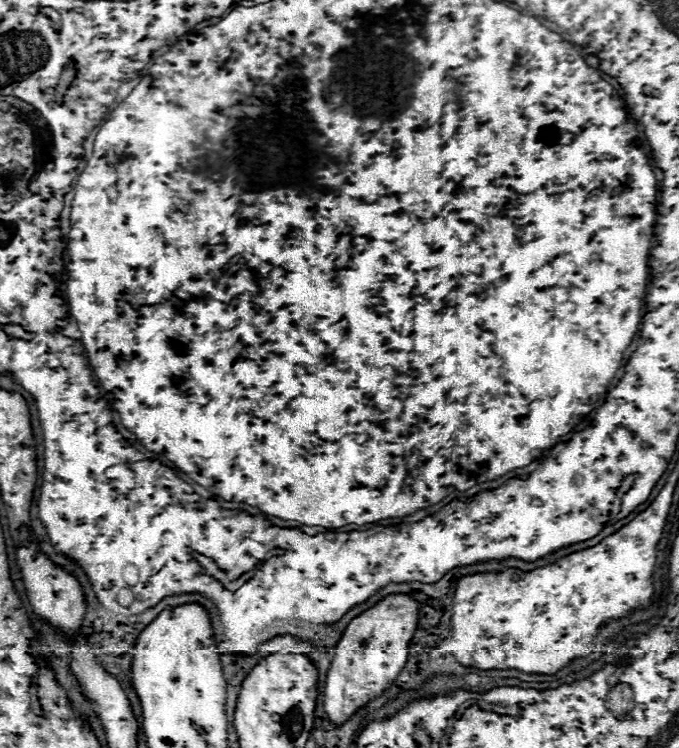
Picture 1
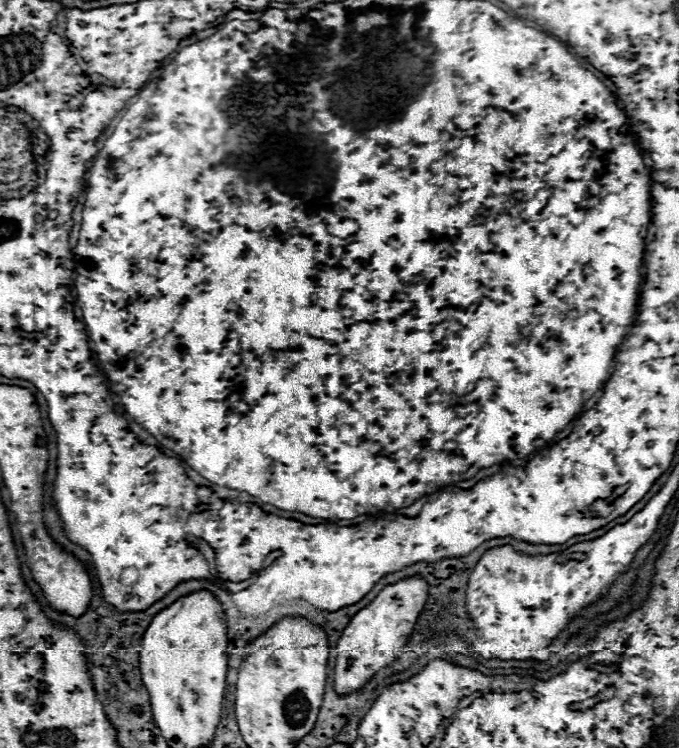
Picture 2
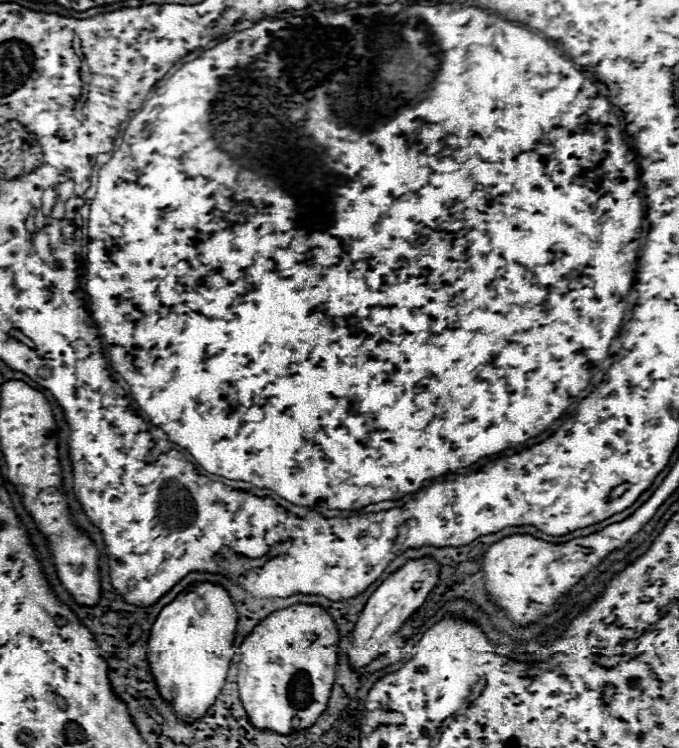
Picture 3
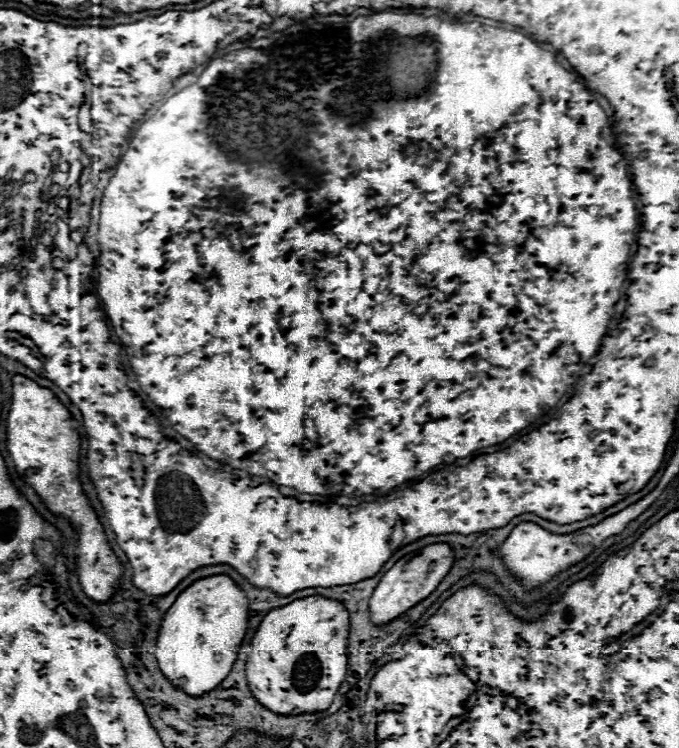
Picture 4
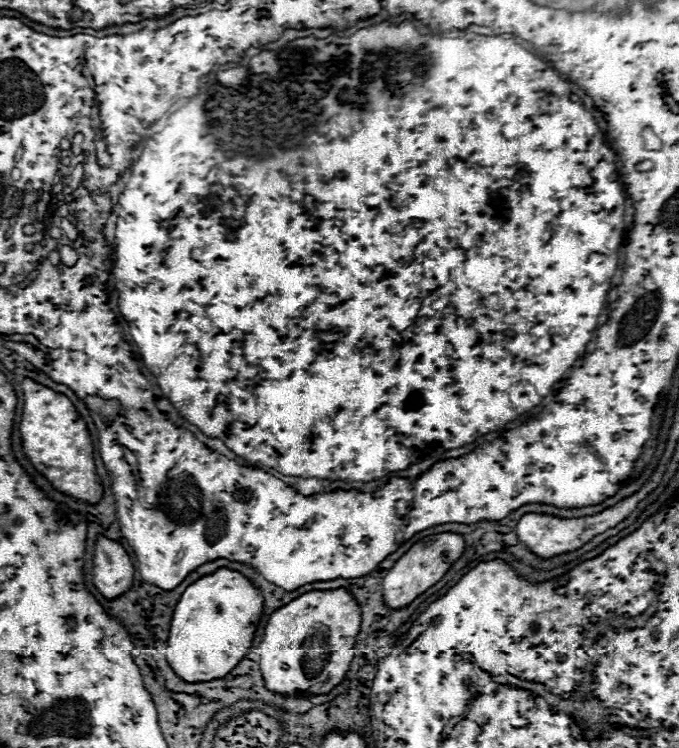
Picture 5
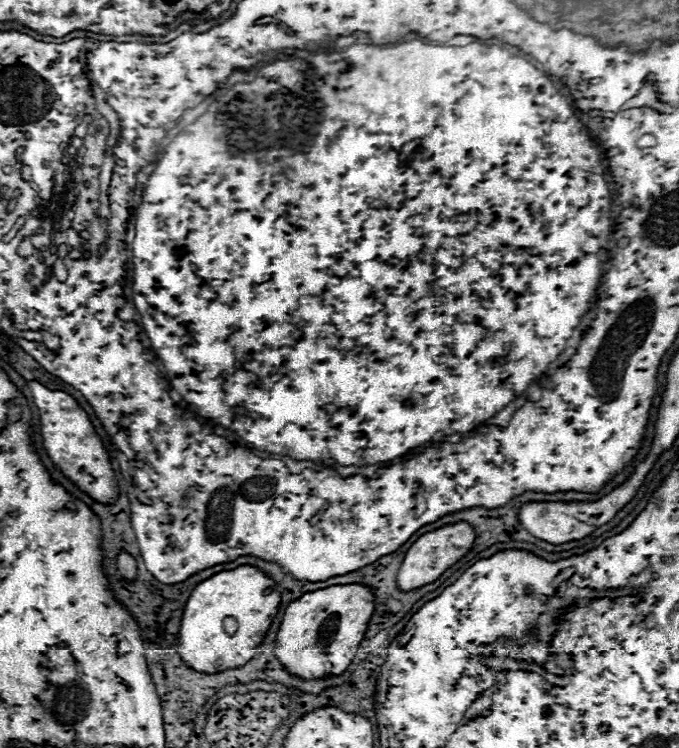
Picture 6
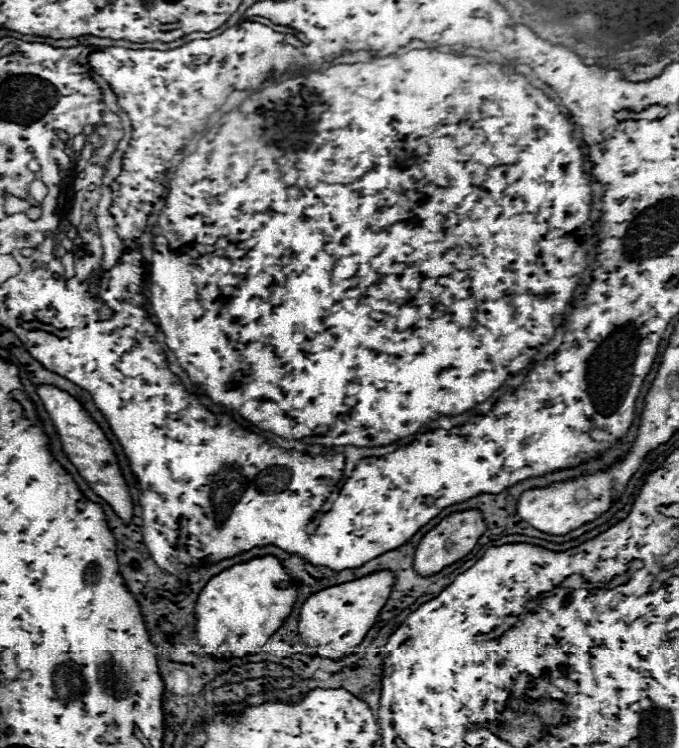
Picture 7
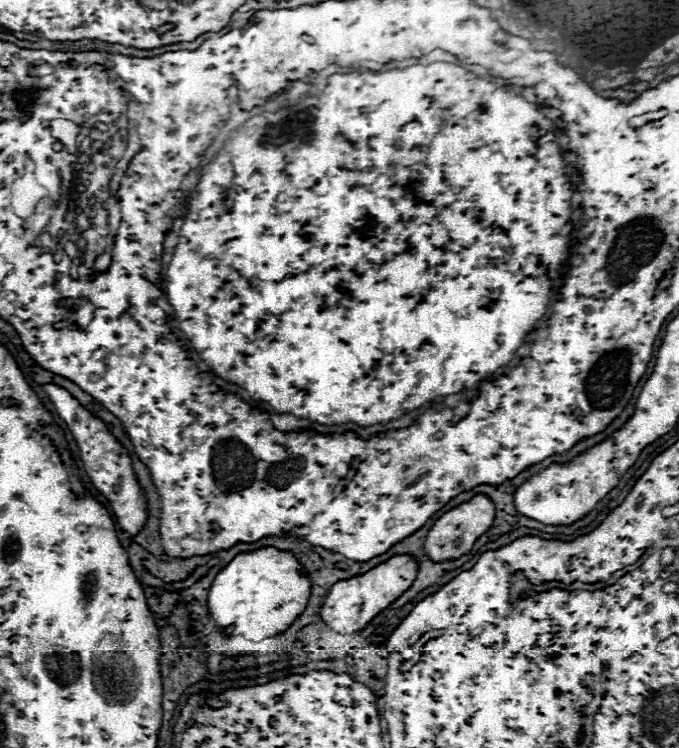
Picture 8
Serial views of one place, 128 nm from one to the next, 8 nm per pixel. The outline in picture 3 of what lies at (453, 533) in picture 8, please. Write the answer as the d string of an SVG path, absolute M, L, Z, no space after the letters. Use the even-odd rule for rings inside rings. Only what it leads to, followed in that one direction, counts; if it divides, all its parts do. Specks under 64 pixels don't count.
M420 558L406 562L398 572L390 574L376 592L368 598L364 610L358 616L356 628L354 628L354 640L352 650L348 652L348 662L352 670L362 670L372 660L376 660L382 652L386 652L386 646L390 638L402 628L402 624L426 602L430 590L438 584L438 564L432 558ZM370 644L370 646L362 646Z

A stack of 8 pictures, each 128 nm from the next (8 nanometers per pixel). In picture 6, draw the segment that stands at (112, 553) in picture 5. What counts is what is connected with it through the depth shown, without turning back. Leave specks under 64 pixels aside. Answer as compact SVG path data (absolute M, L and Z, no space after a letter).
M121 550L117 557L116 568L118 568L118 574L124 582L134 582L136 580L136 561L124 550Z

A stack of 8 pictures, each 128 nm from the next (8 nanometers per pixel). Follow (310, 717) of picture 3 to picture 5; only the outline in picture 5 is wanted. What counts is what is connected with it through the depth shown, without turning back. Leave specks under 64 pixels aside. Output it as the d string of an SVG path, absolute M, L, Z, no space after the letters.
M344 588L332 592L308 592L288 602L284 608L278 608L268 618L264 626L264 638L258 644L258 656L260 656L258 670L264 678L266 690L274 694L286 694L286 696L330 694L332 688L344 680L348 666L354 658L354 642L360 632L360 620L362 620L360 608L354 602L352 594L346 592Z

